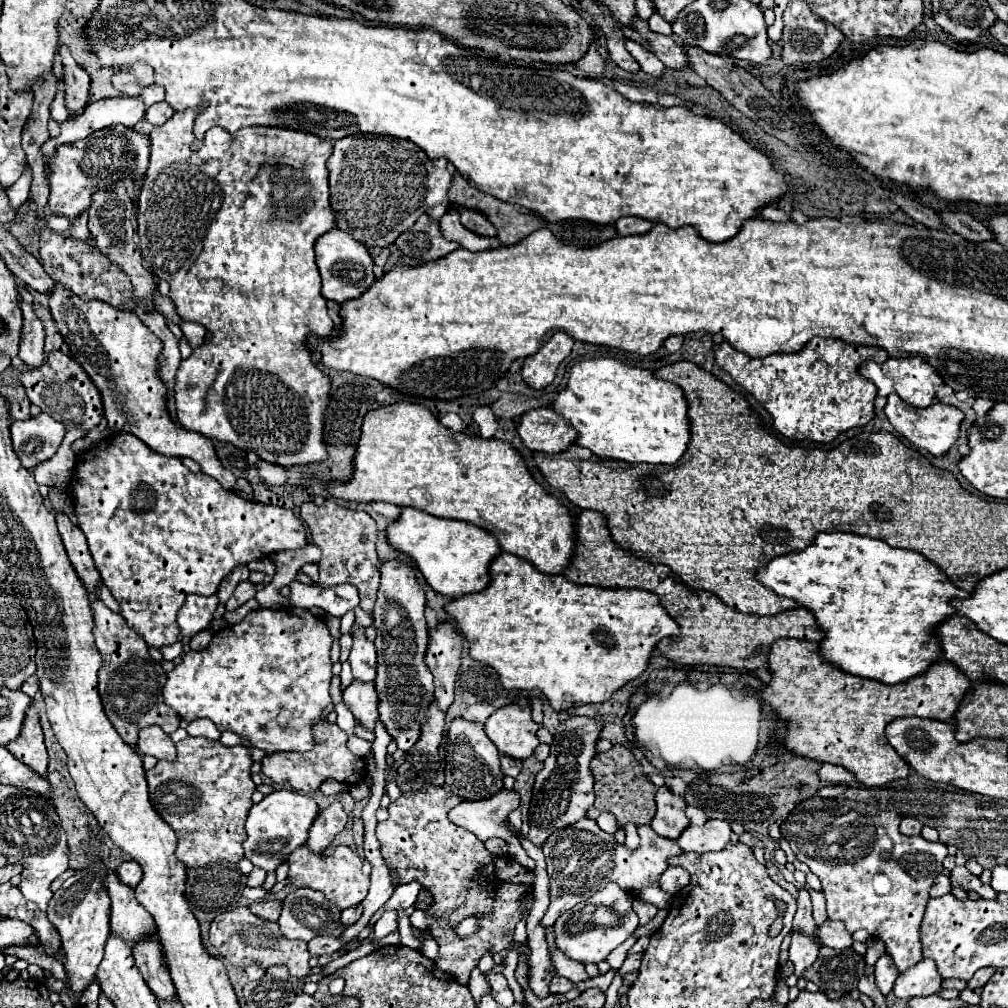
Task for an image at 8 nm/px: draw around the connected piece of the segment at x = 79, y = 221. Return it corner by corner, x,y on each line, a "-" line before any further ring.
81,214
81,218
75,218
71,222
71,236
79,238
79,240
89,240
89,230
87,230
87,214

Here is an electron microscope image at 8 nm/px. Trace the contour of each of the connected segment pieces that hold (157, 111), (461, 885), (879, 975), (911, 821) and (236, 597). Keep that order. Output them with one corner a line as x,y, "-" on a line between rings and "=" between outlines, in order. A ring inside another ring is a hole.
157,102
157,104
153,104
153,106
147,108
145,120
151,122
151,124
163,124
163,122
167,122
173,114
175,114
175,110
173,110
167,102
=
425,784
417,792
405,792
395,802
389,804
389,818
385,822
377,824
377,840
381,842
381,854
385,858
389,872
391,874
393,874
393,870
397,872
395,884
407,884
407,882
415,880
431,892
433,902
427,908
427,914
435,916
435,924
429,924
427,930
433,934
435,942
439,944
439,956
435,960
435,966
439,970
443,970
445,974
453,976
455,982
467,986
471,970
479,964
479,960
487,952
499,954
503,950
515,948
519,952
519,956
525,958
525,964
529,966
531,950
521,942
513,942
513,930
515,930
517,922
527,914
527,910
533,904
535,872
523,868
521,864
517,864
509,856
491,854
477,836
473,836
465,828
459,828
453,822
449,822
447,812
461,802
463,802
463,798
457,798
457,794
453,794
445,786
437,788
433,784
-
467,916
475,916
479,928
475,934
461,938
461,936
457,936
455,928
=
883,954
875,964
875,980
877,980
877,988
881,990
883,996
887,996
891,992
897,976
899,976
899,970
893,966
893,960
889,958
889,954
=
907,816
907,818
901,820
901,832
903,832
905,836
917,836
917,834
921,832
921,828
923,828
923,824
921,824
917,818
=
245,580
245,582
239,582
237,584
237,588
233,590
233,596
227,600
227,604
225,604
225,608
227,608
227,612
231,612
231,610
235,610
235,608
239,608
241,604
245,604
247,600
251,600
255,596
255,584
251,584
249,580

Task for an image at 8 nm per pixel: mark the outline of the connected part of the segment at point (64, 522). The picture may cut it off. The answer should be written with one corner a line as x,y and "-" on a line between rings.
57,512
57,526
59,526
59,534
63,538
67,556
71,560
75,572
81,576
81,582
87,588
89,598
91,600
99,598
97,596
97,586
99,586
101,578
97,574
97,568
93,566
93,558
89,554
85,534
63,512

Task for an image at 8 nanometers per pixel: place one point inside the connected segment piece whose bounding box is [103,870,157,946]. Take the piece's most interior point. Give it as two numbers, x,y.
129,920

